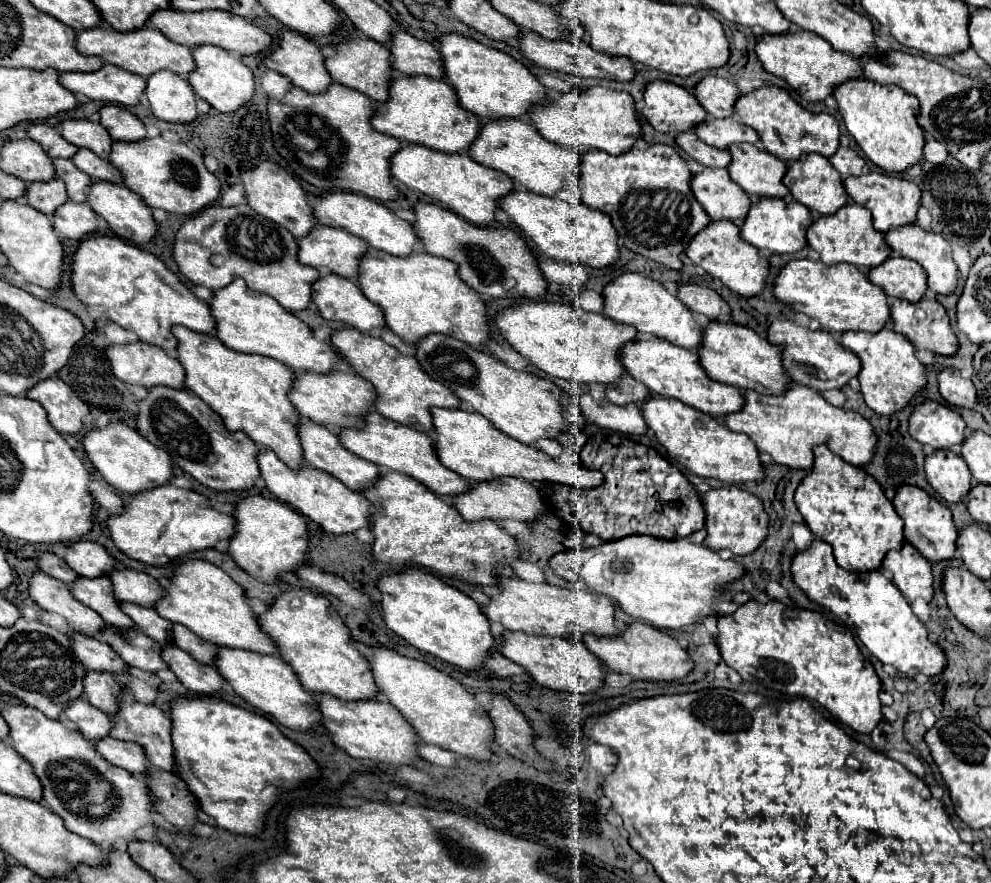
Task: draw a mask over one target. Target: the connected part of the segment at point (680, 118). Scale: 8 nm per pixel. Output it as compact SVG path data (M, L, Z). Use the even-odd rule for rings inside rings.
M652 80L646 84L642 116L658 132L678 134L692 130L696 124L706 120L706 110L698 104L686 88L666 82Z

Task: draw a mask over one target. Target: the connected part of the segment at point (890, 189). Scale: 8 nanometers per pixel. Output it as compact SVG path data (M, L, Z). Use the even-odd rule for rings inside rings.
M866 172L862 176L850 176L844 180L844 188L848 198L856 204L868 208L874 218L874 228L878 232L888 232L890 228L898 228L916 220L916 210L920 202L920 188L908 180L894 178L880 172Z

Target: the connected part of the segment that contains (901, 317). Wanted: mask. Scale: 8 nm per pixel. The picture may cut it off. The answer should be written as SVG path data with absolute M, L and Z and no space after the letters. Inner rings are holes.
M898 298L898 300L892 302L890 310L892 310L892 330L906 336L916 348L930 350L934 354L946 354L946 356L950 356L950 354L954 354L958 350L956 334L952 332L946 310L938 300L922 298L918 304L914 304L914 302Z

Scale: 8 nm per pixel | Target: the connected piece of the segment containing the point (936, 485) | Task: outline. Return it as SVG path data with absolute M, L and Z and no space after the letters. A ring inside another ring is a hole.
M934 450L924 462L926 480L946 500L958 502L972 488L972 474L964 458L952 450Z

